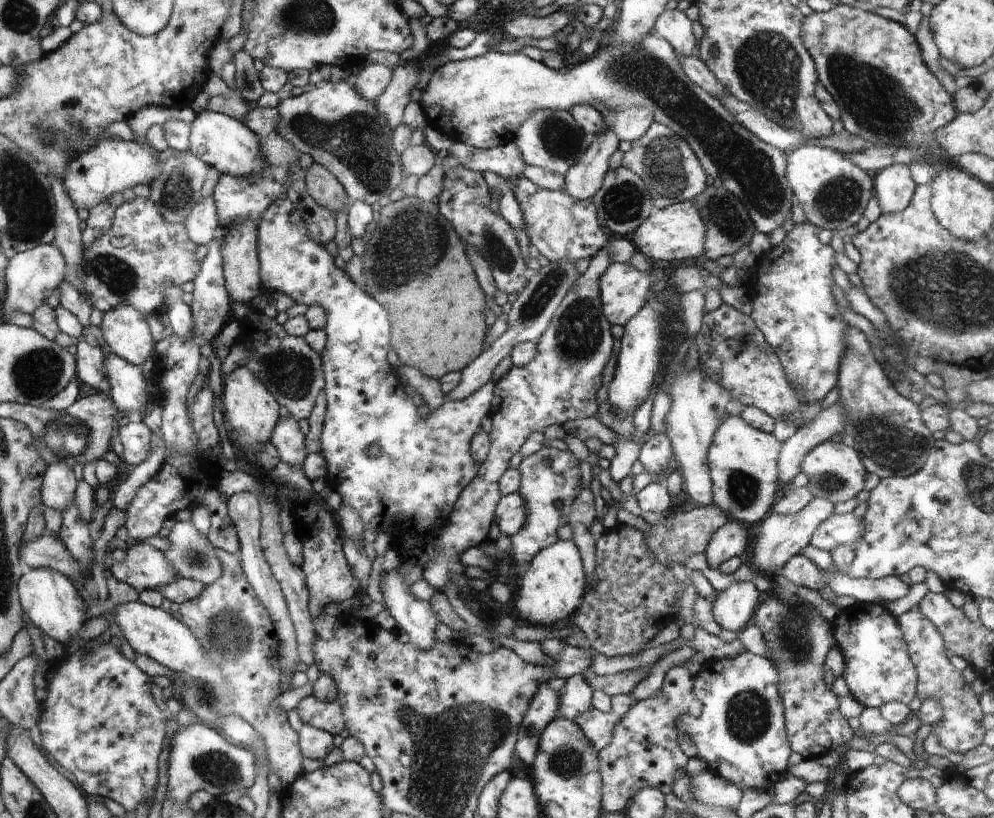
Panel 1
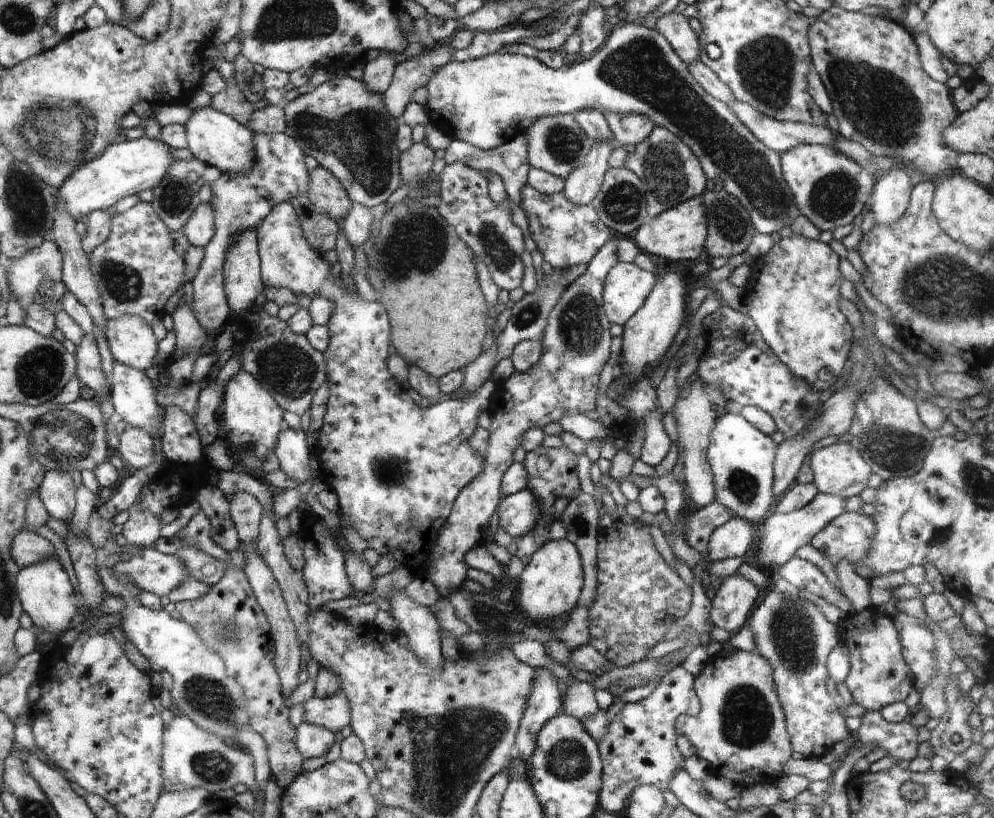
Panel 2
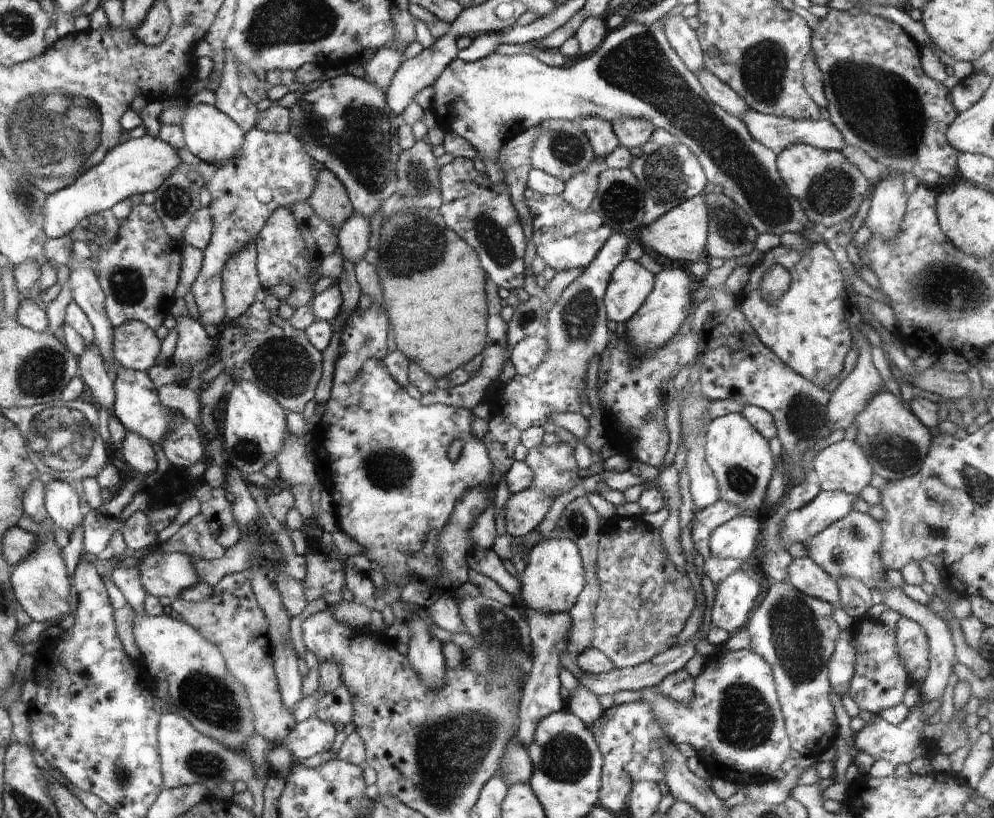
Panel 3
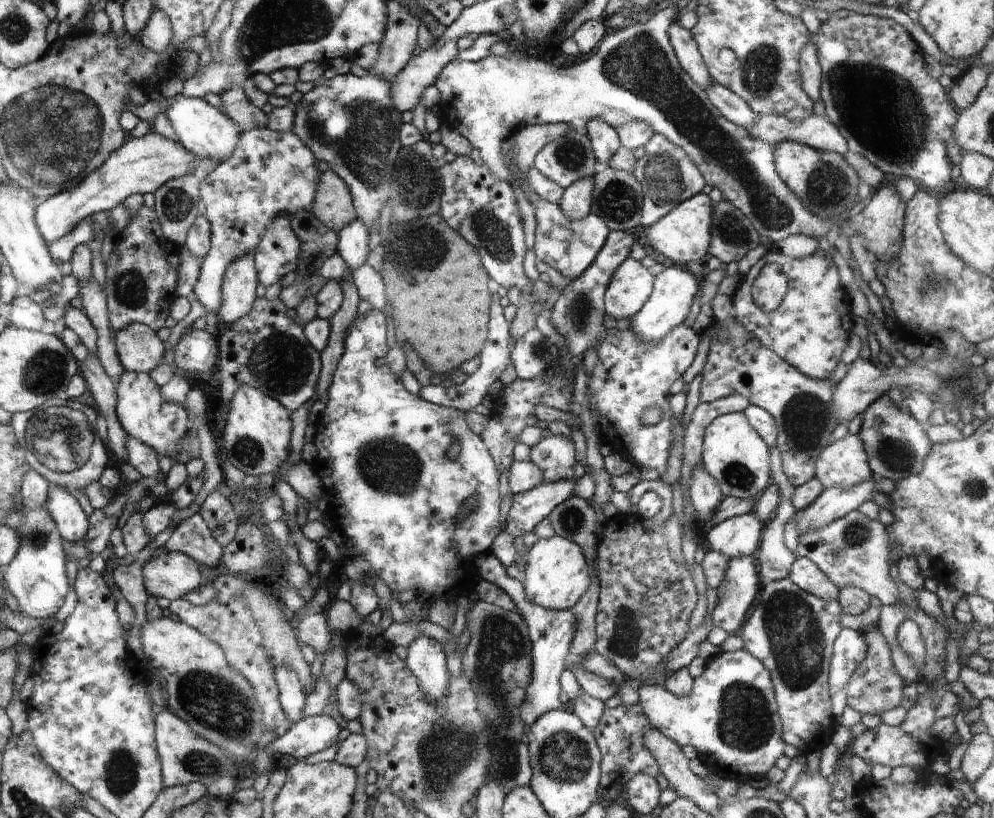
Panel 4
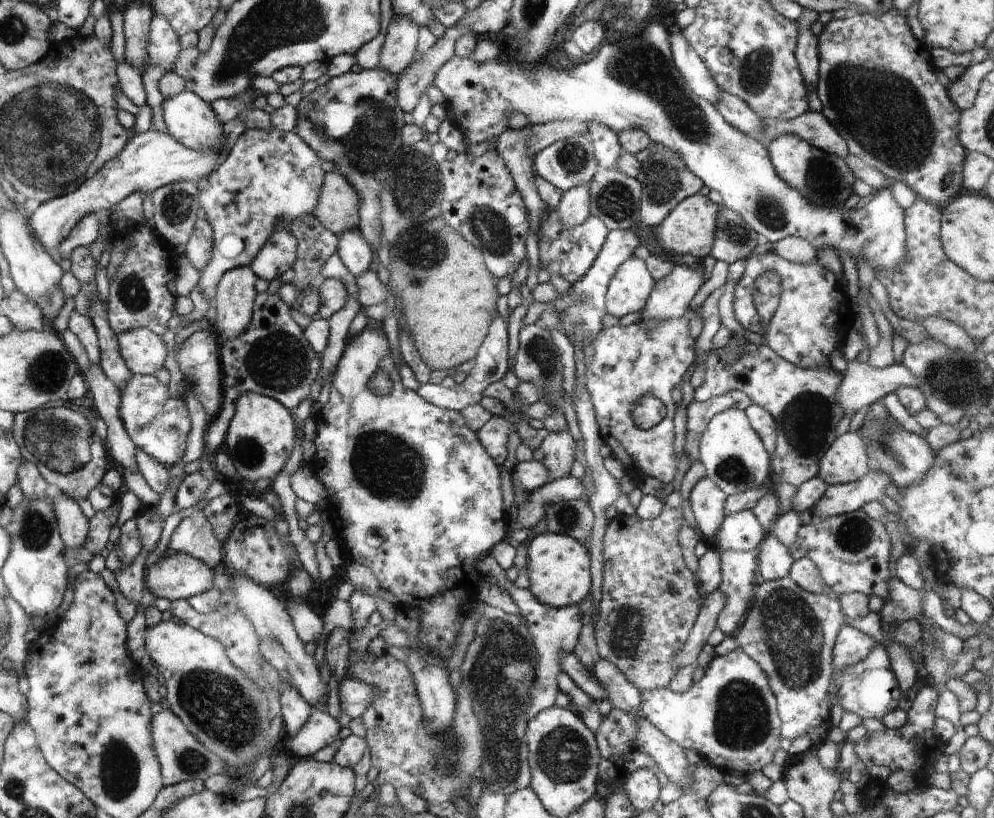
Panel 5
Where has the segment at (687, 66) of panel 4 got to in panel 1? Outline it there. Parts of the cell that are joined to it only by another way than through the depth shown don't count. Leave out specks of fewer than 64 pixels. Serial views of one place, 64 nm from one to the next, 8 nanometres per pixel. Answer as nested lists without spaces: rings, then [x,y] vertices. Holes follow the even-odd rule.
[[[678,7],[662,12],[654,28],[674,50],[685,55],[696,53],[698,43],[692,33],[692,21]]]

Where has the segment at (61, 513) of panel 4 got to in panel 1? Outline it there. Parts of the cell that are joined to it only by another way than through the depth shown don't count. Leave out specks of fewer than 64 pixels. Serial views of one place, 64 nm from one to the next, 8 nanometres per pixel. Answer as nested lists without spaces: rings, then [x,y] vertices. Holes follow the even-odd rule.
[[[58,459],[50,463],[44,472],[42,499],[44,507],[62,512],[75,500],[77,480],[74,476],[71,461]]]

